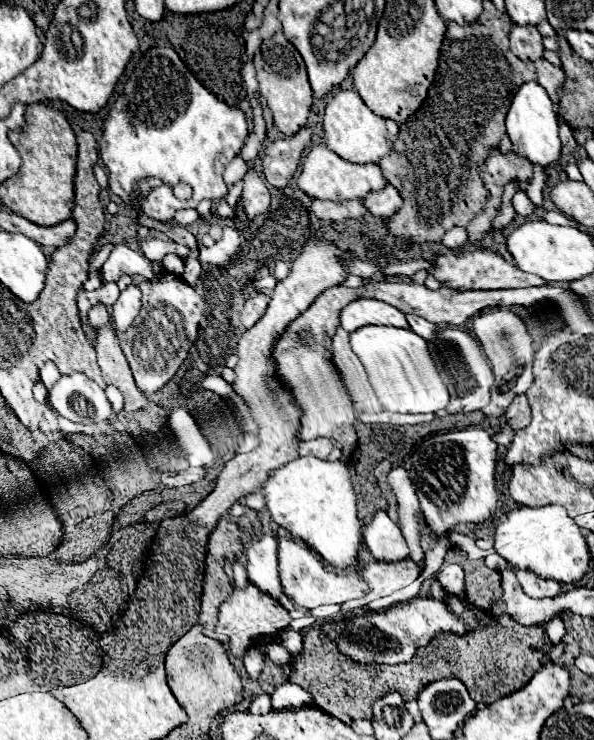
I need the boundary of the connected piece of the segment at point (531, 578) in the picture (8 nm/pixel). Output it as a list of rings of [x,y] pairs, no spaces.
[[[516,570],[522,590],[532,598],[554,598],[560,594],[560,584],[556,580],[542,580],[528,570]]]

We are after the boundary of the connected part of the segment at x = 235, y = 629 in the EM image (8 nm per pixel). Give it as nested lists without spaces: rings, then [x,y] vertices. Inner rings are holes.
[[[248,584],[242,590],[234,588],[234,592],[220,604],[216,632],[226,634],[230,638],[230,652],[236,658],[242,658],[244,652],[252,646],[254,636],[262,636],[262,634],[272,634],[274,636],[280,630],[284,630],[288,624],[290,624],[288,610],[276,598],[258,590],[254,584]]]

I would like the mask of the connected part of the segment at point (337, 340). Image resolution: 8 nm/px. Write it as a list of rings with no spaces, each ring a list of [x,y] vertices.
[[[342,326],[332,336],[332,362],[336,364],[336,368],[344,380],[344,386],[350,392],[356,412],[362,414],[362,412],[382,410],[382,406],[368,382],[366,370],[362,368],[362,362],[350,348],[348,332]]]

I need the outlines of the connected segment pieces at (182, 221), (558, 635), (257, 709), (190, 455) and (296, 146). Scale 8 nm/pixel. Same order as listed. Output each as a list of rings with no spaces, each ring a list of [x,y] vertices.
[[[188,208],[188,210],[178,210],[174,216],[174,222],[180,226],[190,226],[192,222],[196,222],[196,218],[198,218],[196,212],[192,208]]]
[[[560,616],[552,618],[546,624],[546,636],[548,636],[548,640],[550,640],[552,646],[556,646],[562,640],[562,636],[564,636],[564,624],[562,624],[562,618]]]
[[[268,694],[258,696],[258,698],[250,704],[250,712],[252,712],[252,714],[266,714],[266,712],[270,712],[270,710],[272,710],[272,700],[270,700]]]
[[[184,408],[172,410],[168,418],[168,426],[172,428],[178,446],[184,450],[186,458],[194,466],[210,466],[214,464],[214,454],[210,450],[210,444],[198,430],[194,418]]]
[[[302,126],[294,136],[274,140],[270,146],[264,148],[262,172],[272,186],[284,188],[288,184],[288,180],[294,176],[294,172],[298,168],[302,152],[310,144],[310,140],[312,140],[312,128]]]

